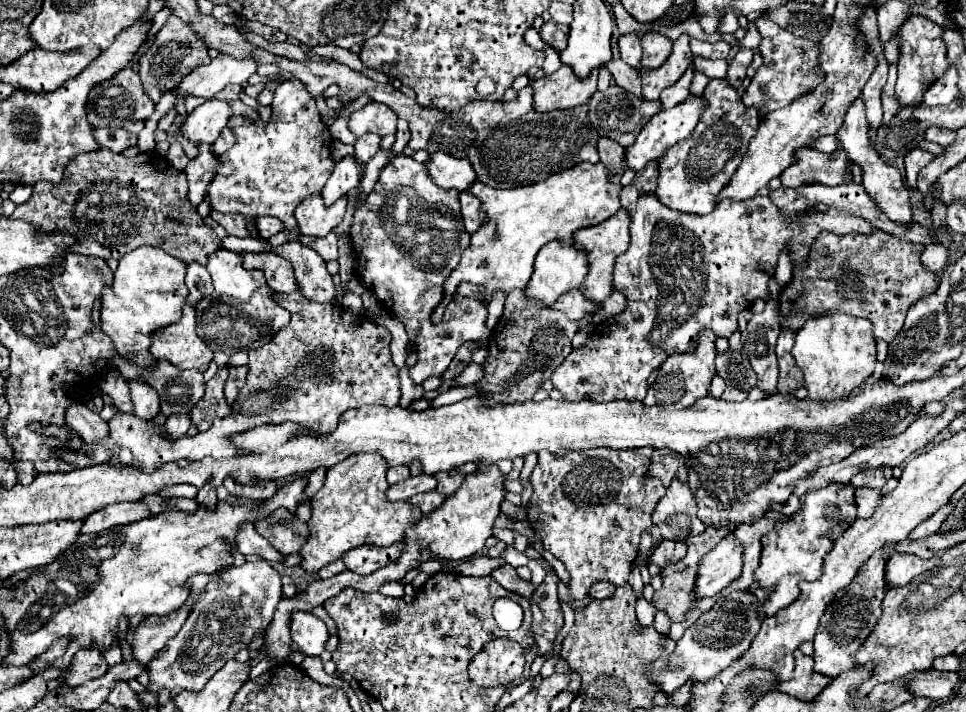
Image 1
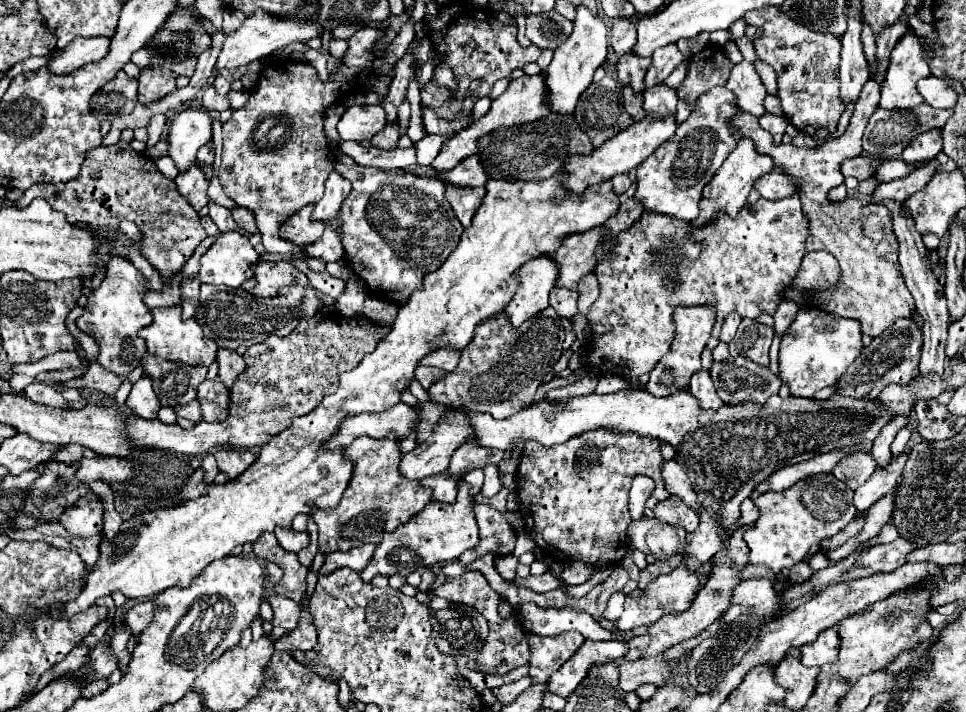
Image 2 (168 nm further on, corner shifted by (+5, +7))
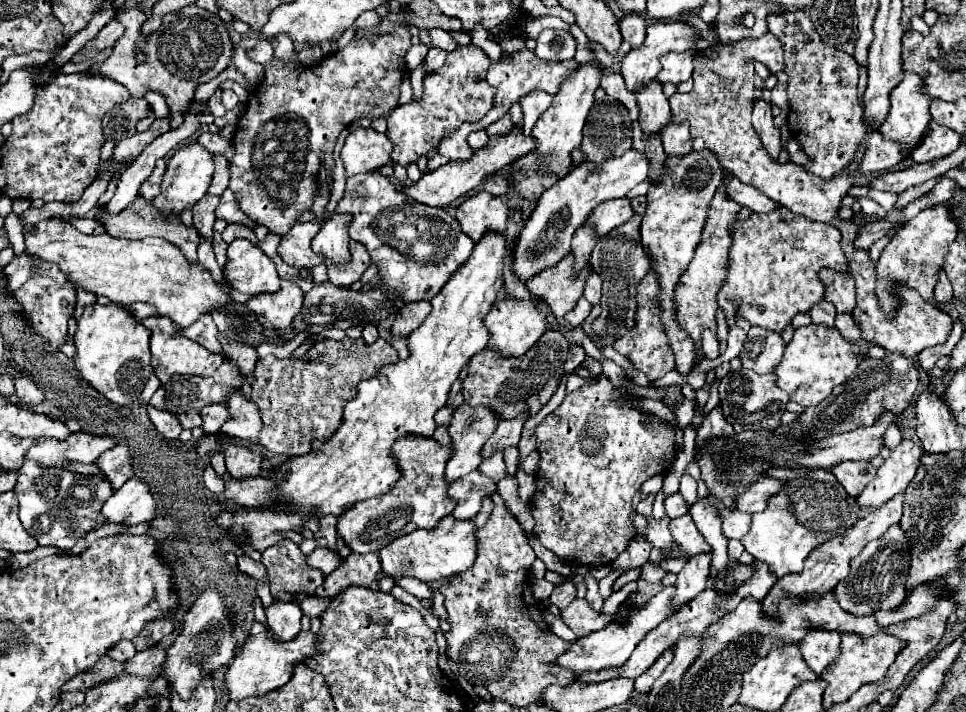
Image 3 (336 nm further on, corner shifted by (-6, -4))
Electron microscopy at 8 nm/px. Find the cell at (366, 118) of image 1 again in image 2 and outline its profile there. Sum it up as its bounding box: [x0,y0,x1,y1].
[338,106,386,142]

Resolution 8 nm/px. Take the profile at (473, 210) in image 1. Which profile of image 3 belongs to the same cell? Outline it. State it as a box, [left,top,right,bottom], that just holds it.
[455,191,507,243]

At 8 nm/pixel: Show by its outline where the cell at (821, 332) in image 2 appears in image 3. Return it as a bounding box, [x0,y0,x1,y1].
[775,323,863,409]

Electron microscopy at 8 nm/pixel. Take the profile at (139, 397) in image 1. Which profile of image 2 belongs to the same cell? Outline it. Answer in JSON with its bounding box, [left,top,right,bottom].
[126,378,160,420]

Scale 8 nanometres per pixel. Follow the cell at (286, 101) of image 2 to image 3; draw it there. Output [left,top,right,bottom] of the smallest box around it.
[229,27,411,237]

